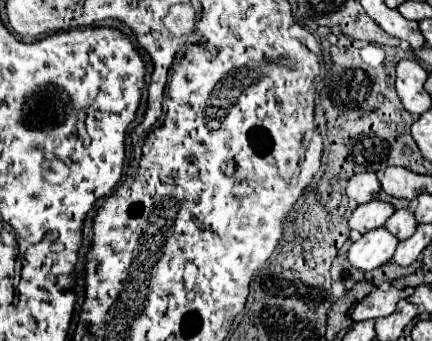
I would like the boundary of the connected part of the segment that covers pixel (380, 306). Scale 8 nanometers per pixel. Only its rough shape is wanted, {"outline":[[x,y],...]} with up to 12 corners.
{"outline":[[414,288],[370,292],[350,316],[354,322],[384,318]]}

